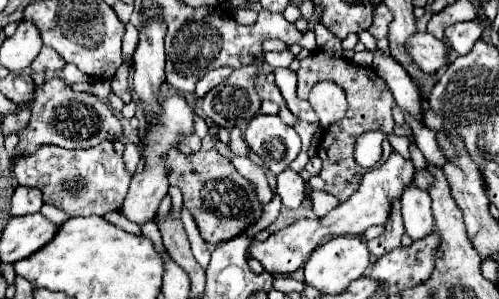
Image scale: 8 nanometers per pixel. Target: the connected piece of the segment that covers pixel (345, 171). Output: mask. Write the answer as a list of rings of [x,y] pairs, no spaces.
[[[314,52],[308,58],[304,58],[300,62],[300,70],[296,74],[298,79],[296,92],[302,99],[308,98],[312,86],[325,80],[336,82],[346,92],[346,98],[348,98],[346,116],[340,122],[328,126],[322,132],[320,144],[318,144],[318,156],[324,162],[320,178],[326,184],[326,192],[336,196],[340,202],[346,202],[356,192],[356,186],[360,186],[360,178],[366,172],[366,168],[358,166],[358,162],[354,160],[356,138],[364,132],[370,132],[370,130],[382,130],[386,134],[392,134],[392,128],[394,128],[394,118],[392,118],[394,98],[392,98],[392,92],[386,86],[386,82],[376,76],[376,72],[372,68],[356,66],[354,62],[350,62],[346,58],[334,60],[324,52]]]

